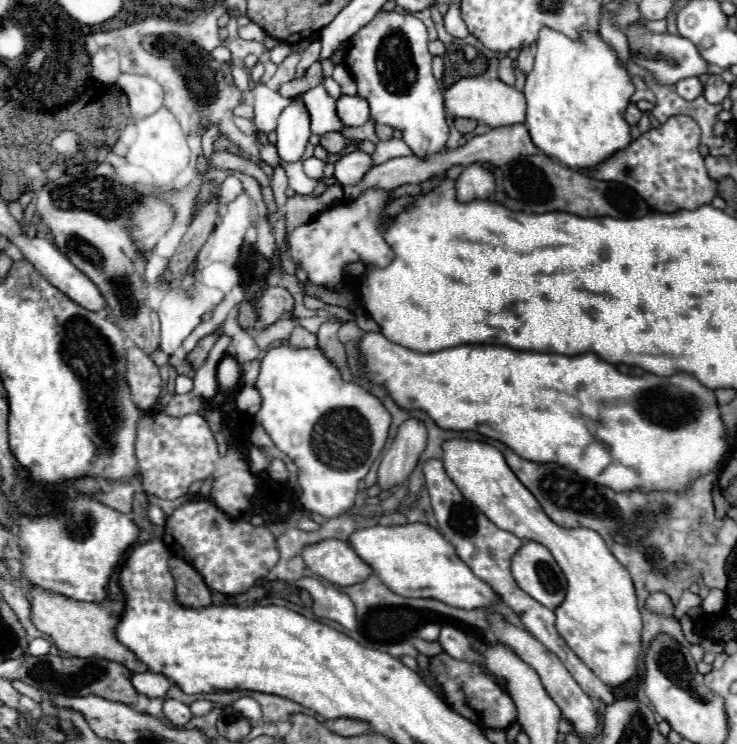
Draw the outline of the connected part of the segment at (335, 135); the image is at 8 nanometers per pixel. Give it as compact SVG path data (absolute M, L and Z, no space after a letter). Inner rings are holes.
M328 132L328 134L322 134L320 136L320 146L328 154L338 154L346 144L348 144L348 140L340 132Z

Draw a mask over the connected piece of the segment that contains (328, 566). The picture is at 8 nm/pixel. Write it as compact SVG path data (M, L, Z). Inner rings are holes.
M322 540L302 552L306 566L334 586L352 586L372 576L372 568L342 540Z

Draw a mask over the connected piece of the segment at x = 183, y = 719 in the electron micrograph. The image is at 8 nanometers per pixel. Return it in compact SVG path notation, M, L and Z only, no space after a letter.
M166 700L164 702L164 714L176 728L182 728L192 720L190 708L178 700Z

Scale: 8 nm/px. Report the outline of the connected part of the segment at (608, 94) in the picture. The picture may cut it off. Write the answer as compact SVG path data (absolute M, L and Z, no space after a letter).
M542 28L536 44L536 60L534 68L526 78L526 126L530 132L532 142L538 146L538 150L560 164L572 168L572 170L594 170L598 164L614 156L614 152L628 148L632 142L630 126L624 120L626 106L630 104L630 98L634 94L634 86L630 82L628 70L622 68L616 60L616 52L604 44L600 34L594 32L582 32L582 38L578 42L570 40L568 36L554 32L550 28Z

